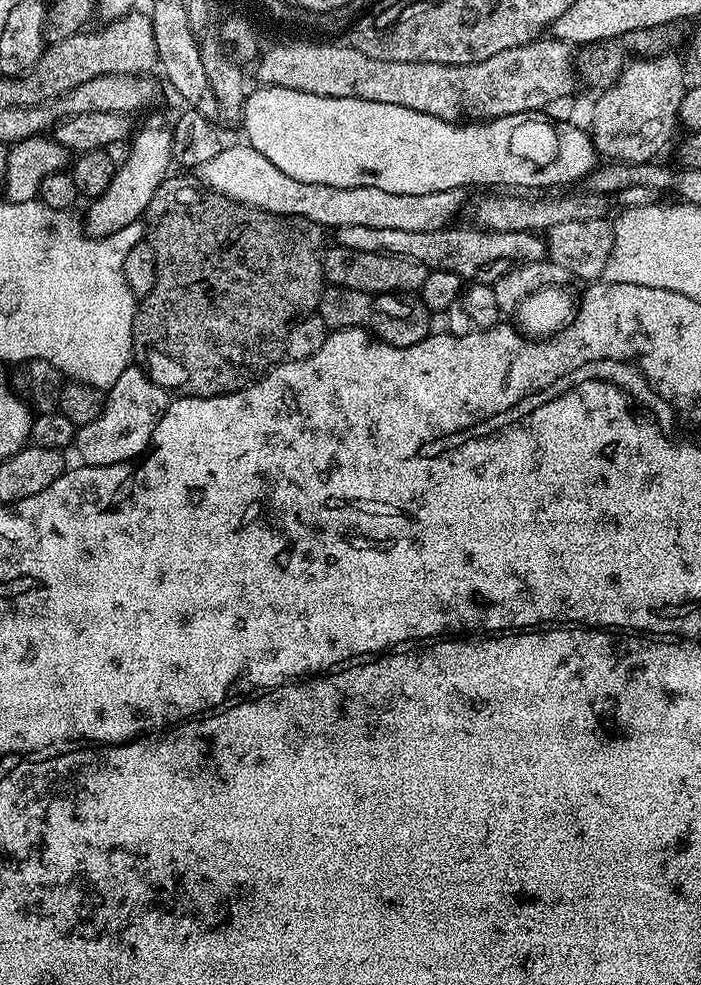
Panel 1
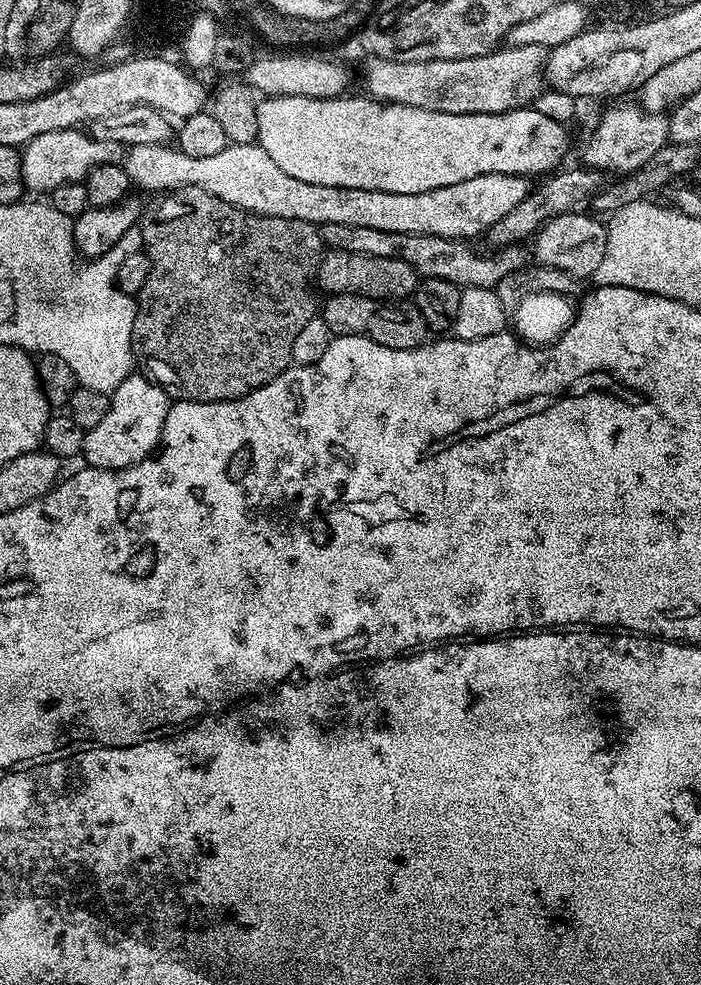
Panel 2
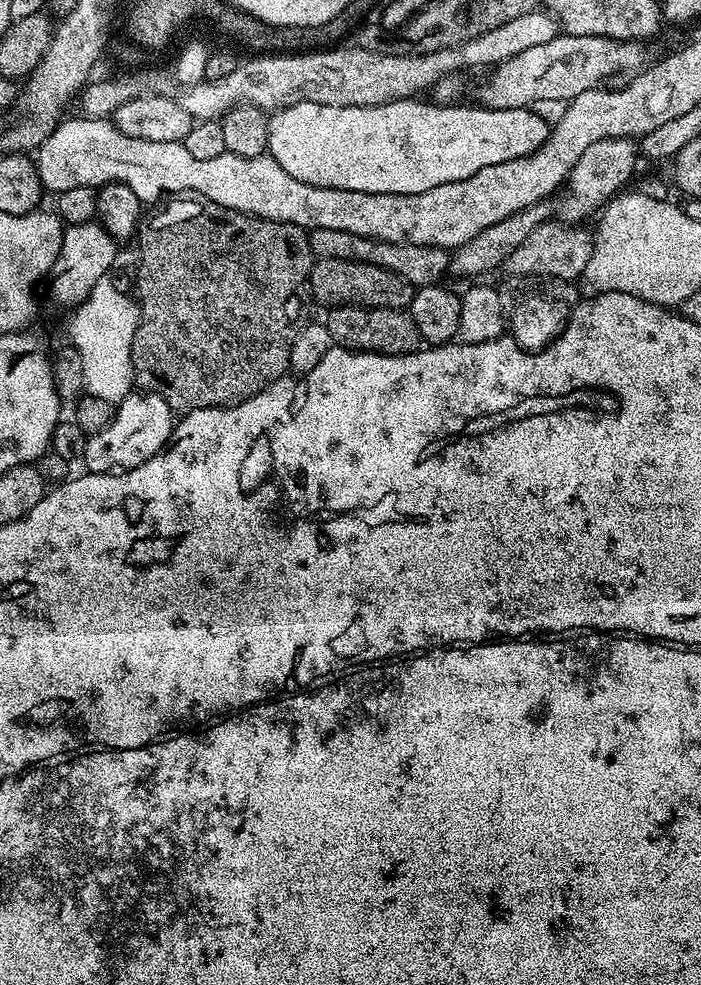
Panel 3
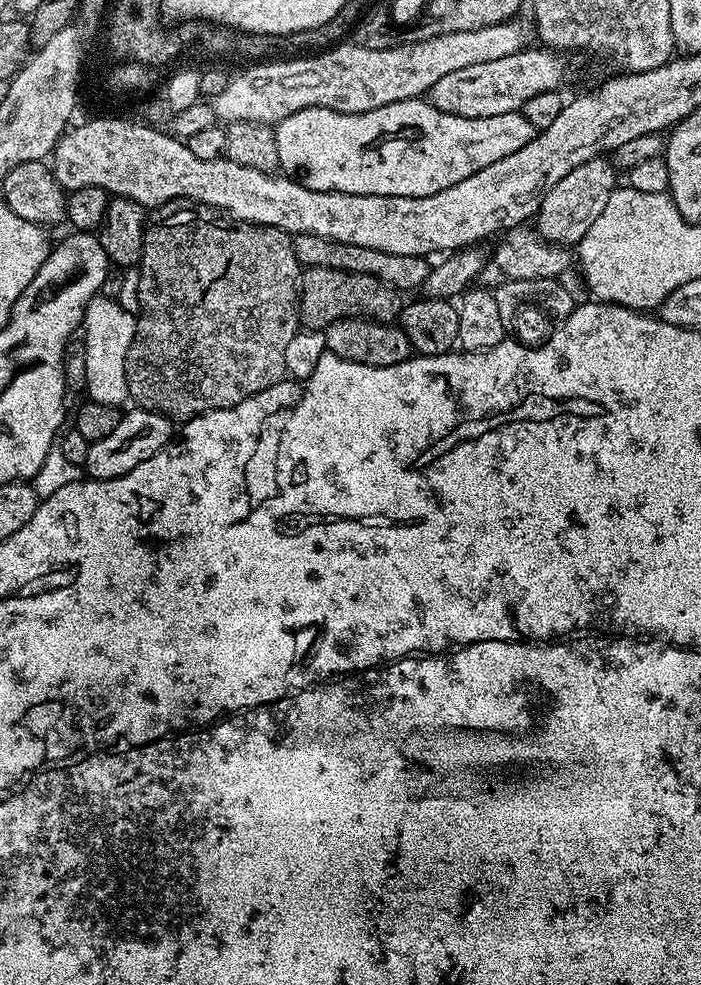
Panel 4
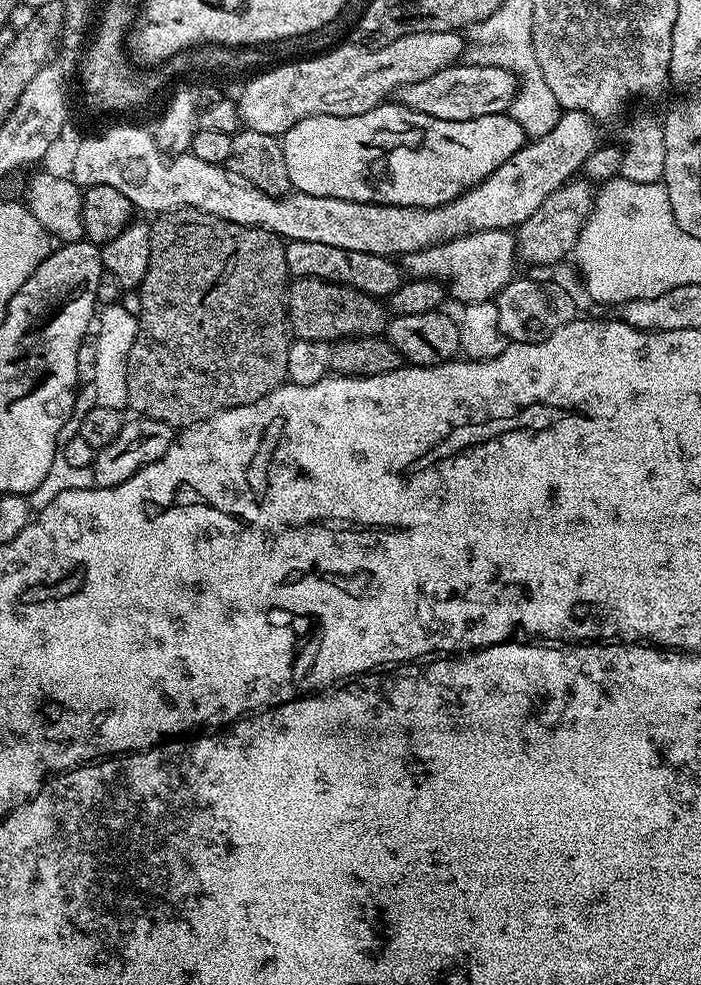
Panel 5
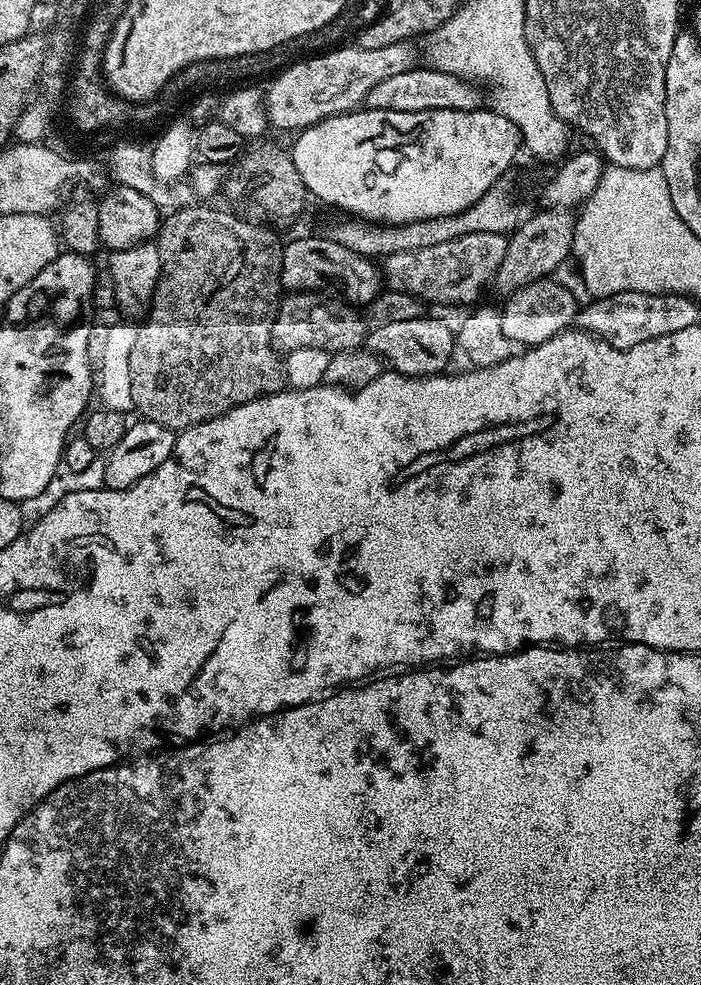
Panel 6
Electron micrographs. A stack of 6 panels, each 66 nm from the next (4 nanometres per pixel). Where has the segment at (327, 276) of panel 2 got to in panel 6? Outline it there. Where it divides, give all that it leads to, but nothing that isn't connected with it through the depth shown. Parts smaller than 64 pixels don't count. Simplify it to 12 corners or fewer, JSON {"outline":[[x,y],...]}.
{"outline":[[288,292],[272,347],[345,352],[361,347],[369,321],[319,292]]}

